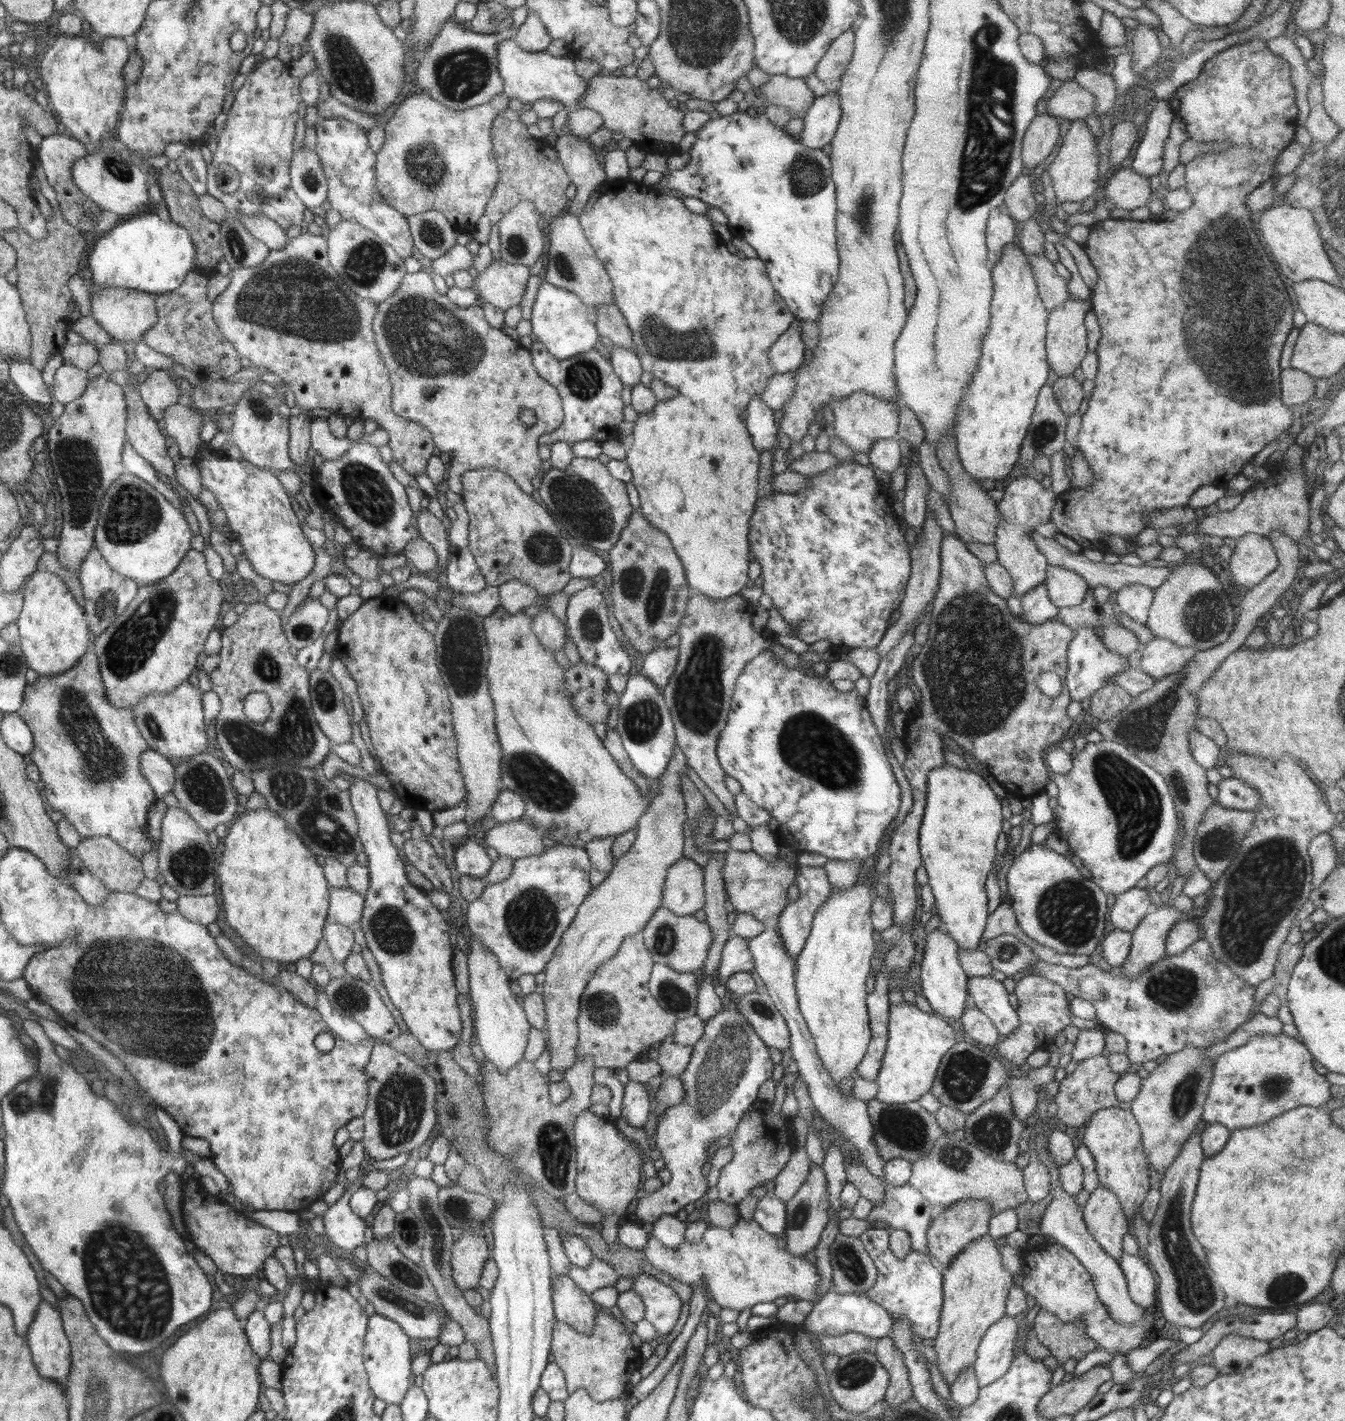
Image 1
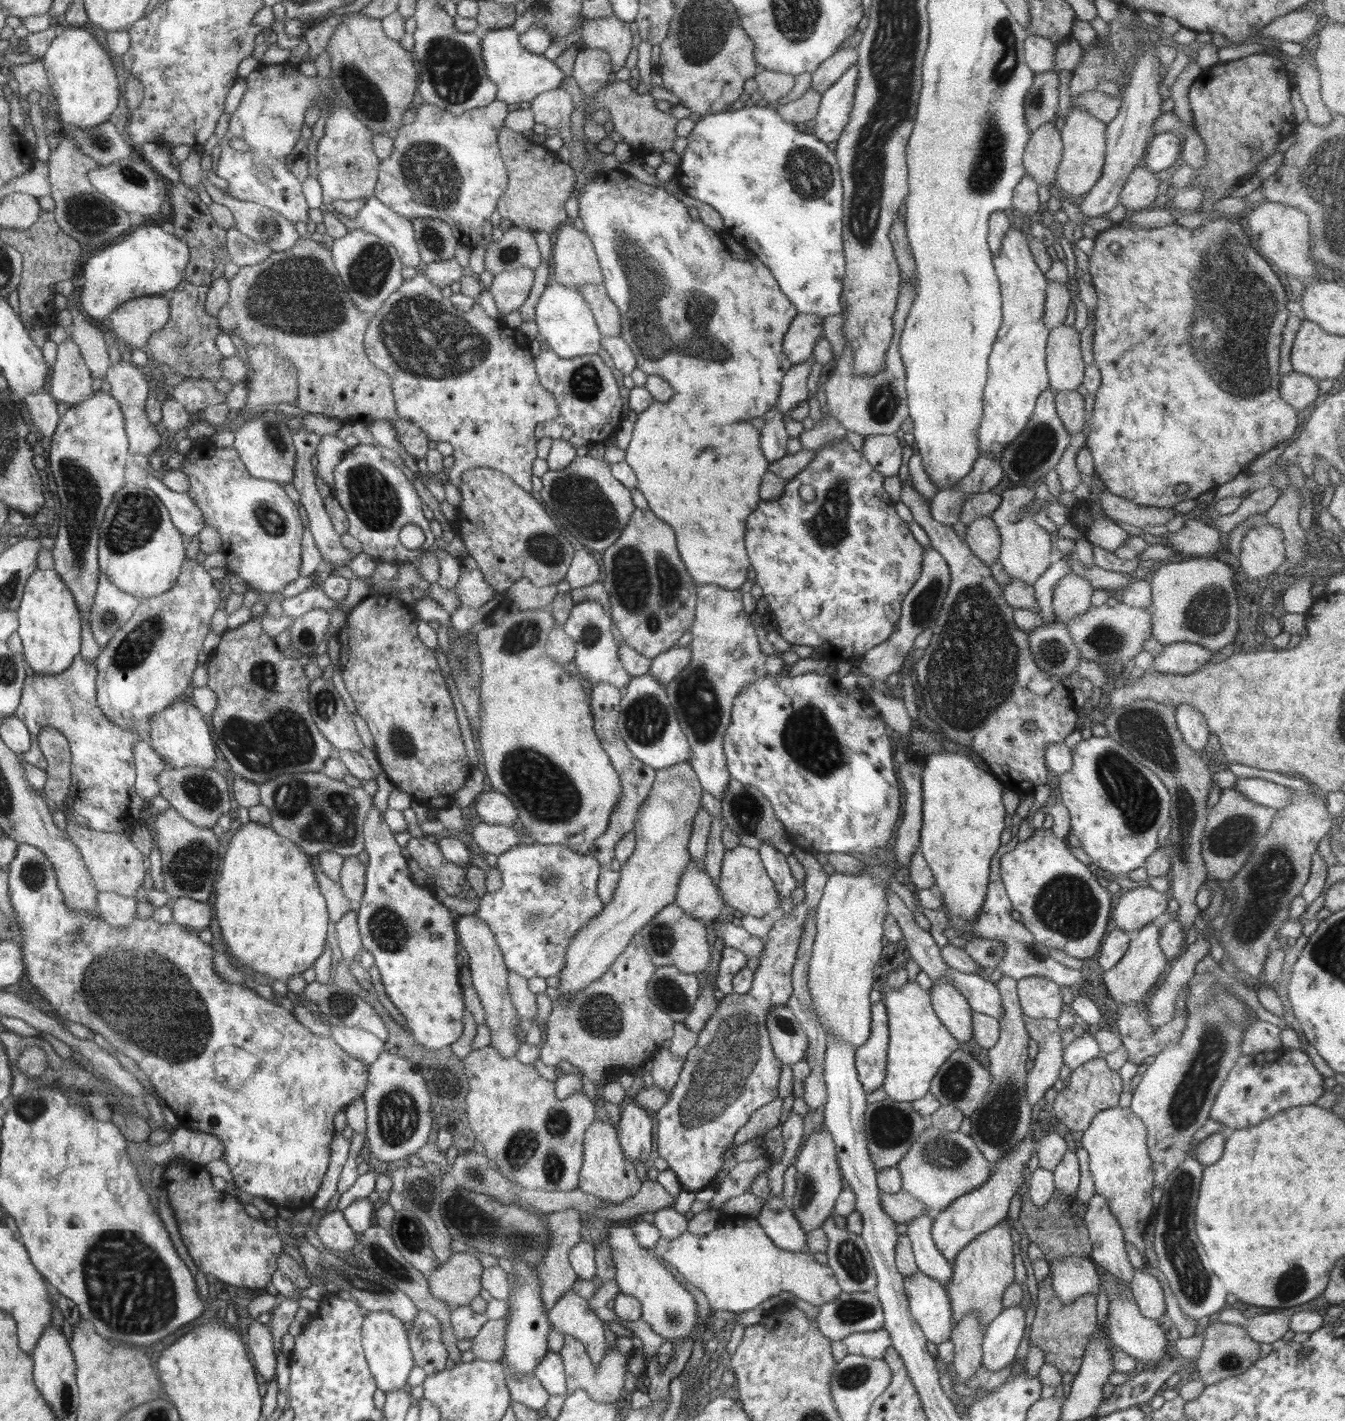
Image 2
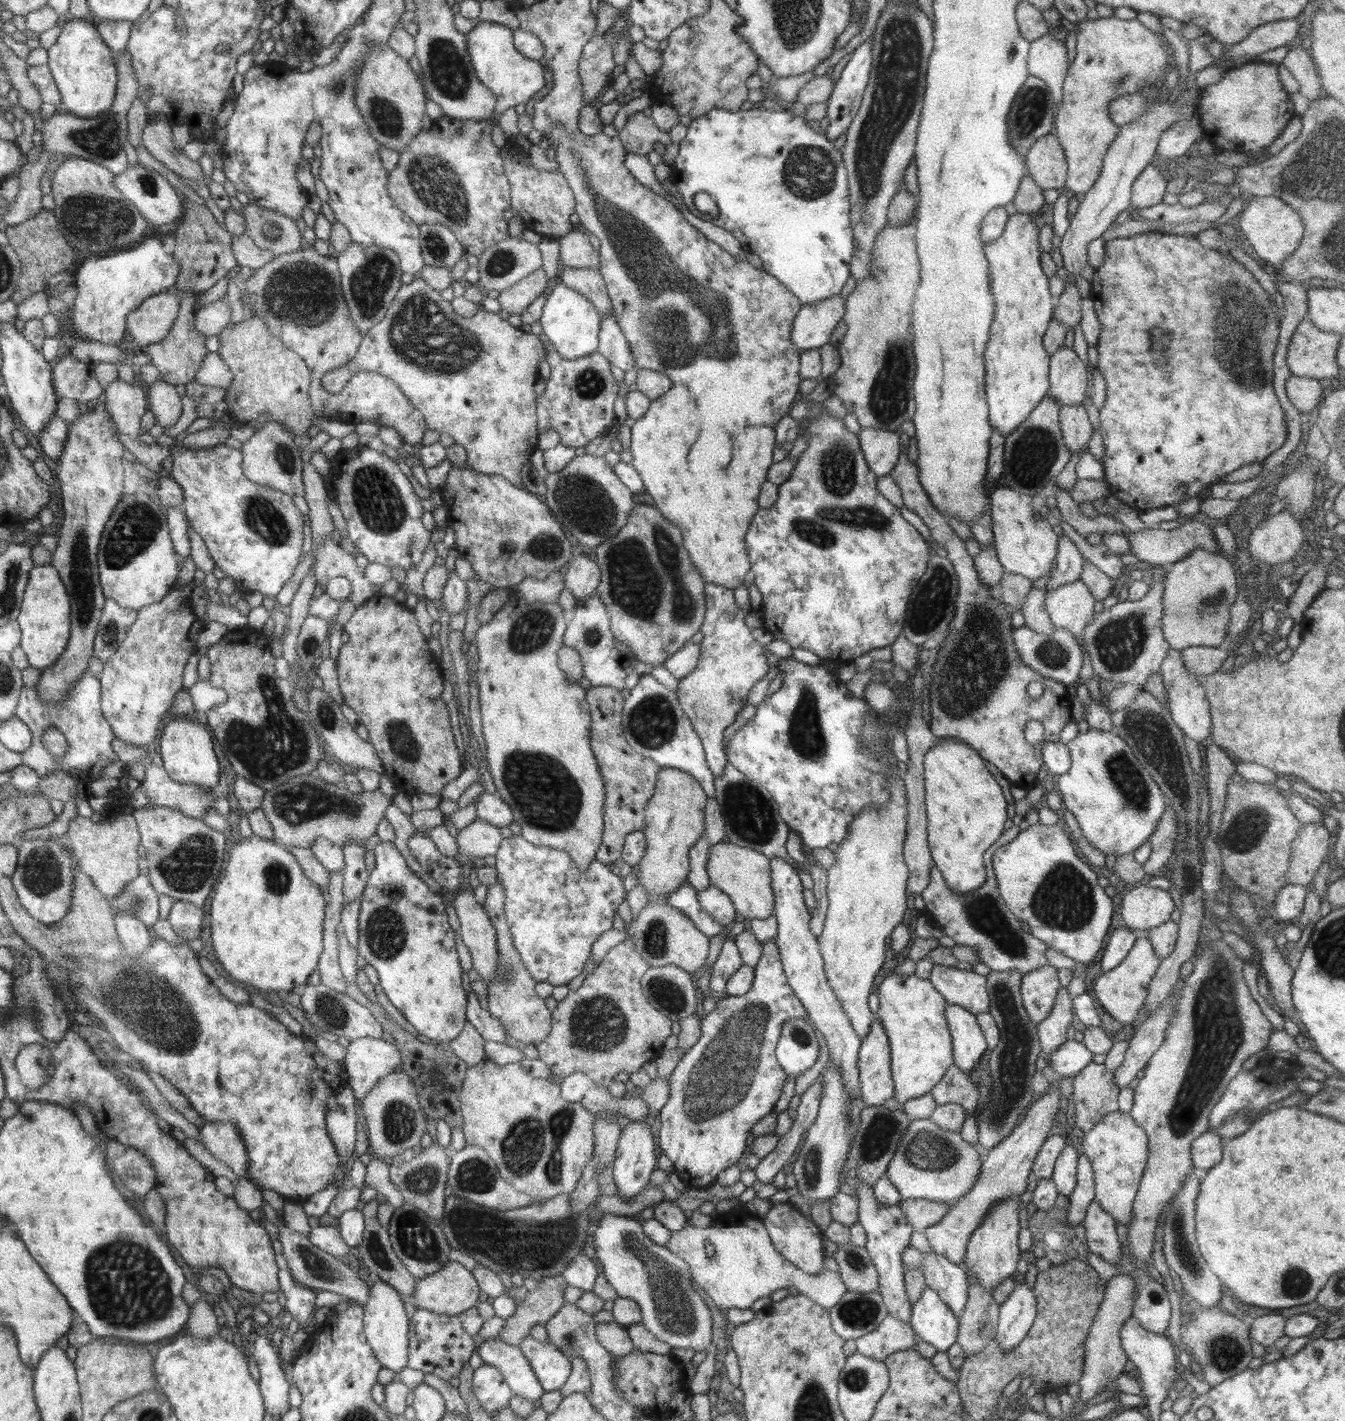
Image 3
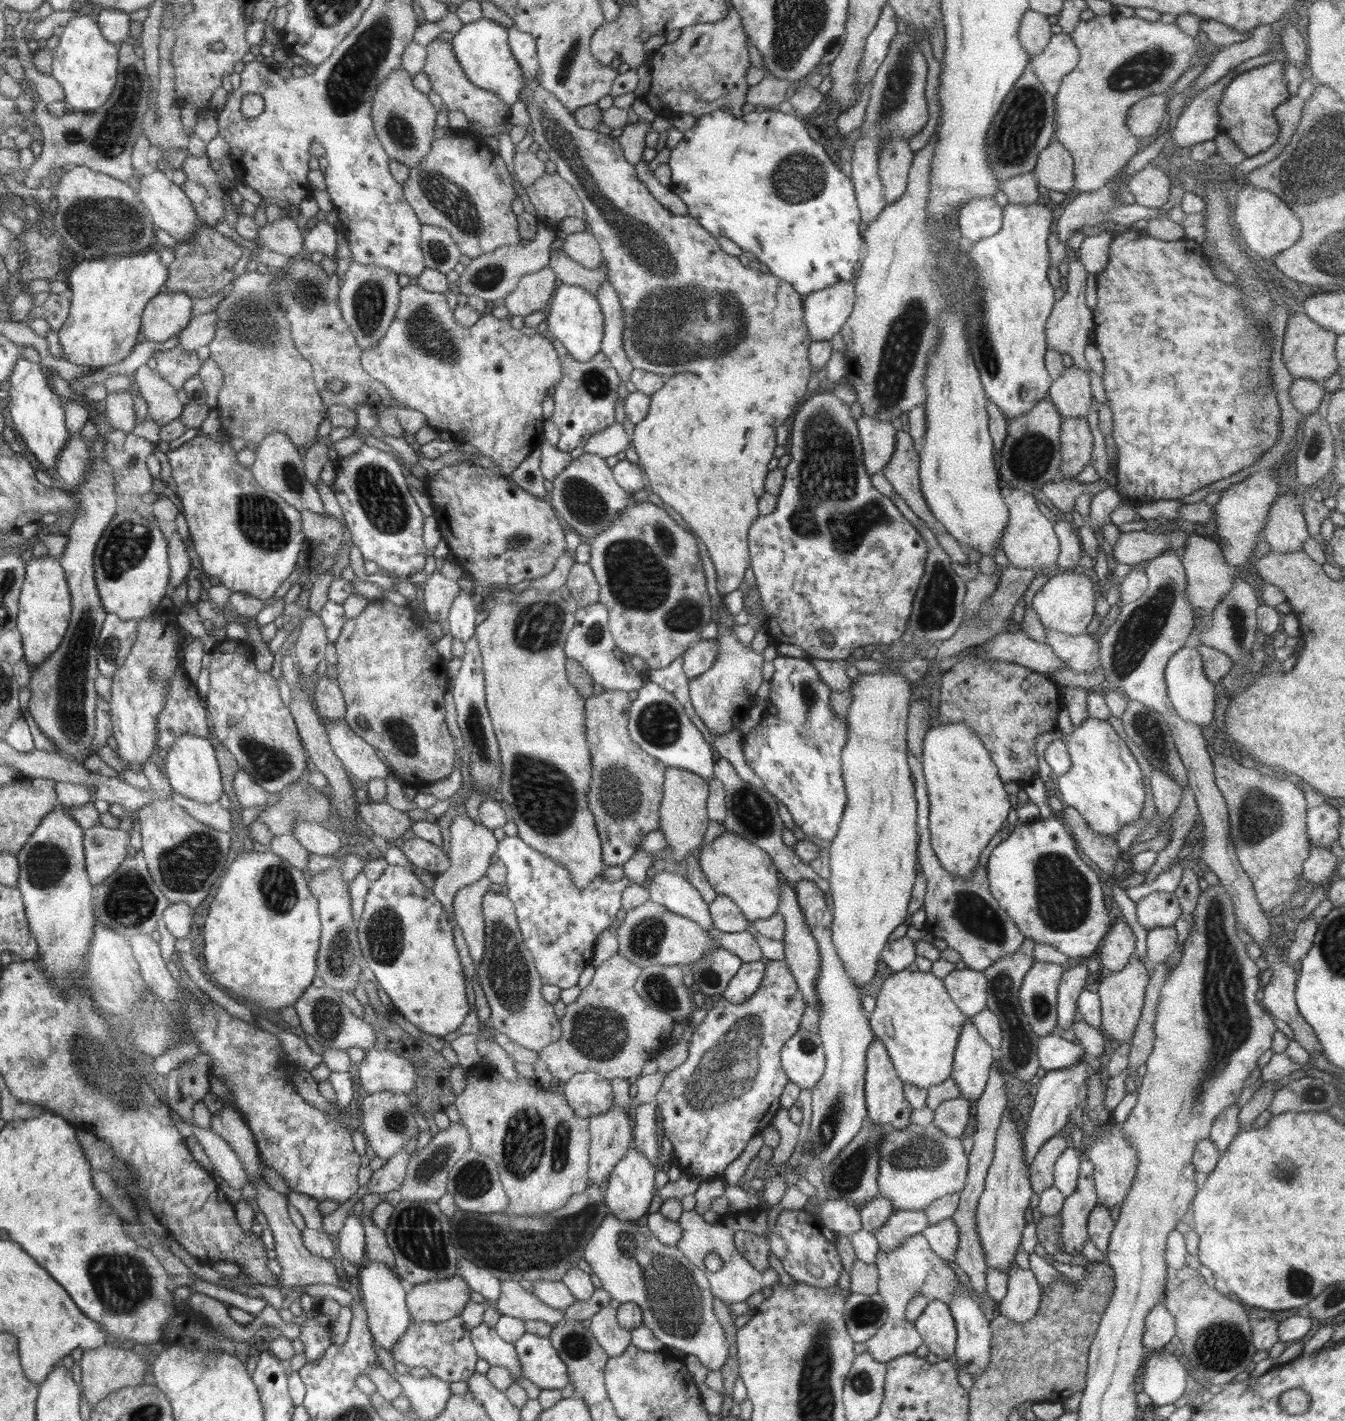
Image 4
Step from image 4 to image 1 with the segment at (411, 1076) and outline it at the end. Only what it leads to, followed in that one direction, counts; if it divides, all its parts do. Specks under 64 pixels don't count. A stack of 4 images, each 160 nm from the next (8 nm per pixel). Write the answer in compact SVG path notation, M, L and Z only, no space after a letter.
M320 991L320 993L316 992L316 994L317 1009L319 1010L322 1020L328 1025L333 1035L337 1034L342 1040L350 1044L358 1044L363 1040L371 1039L359 1022L342 1014L330 1004L324 991Z

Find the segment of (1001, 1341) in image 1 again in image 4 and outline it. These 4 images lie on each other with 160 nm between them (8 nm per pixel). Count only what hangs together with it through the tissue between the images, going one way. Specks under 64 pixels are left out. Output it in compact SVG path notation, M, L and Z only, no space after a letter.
M1015 1266L1006 1273L1007 1293L999 1301L999 1311L1015 1323L1025 1323L1037 1313L1043 1292L1030 1269Z

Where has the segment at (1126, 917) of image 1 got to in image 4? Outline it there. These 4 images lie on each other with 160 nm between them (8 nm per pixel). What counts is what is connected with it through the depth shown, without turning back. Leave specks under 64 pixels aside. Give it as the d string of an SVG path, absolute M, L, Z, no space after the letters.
M1152 892L1136 903L1140 926L1147 931L1156 927L1174 927L1181 916L1180 903L1174 893Z

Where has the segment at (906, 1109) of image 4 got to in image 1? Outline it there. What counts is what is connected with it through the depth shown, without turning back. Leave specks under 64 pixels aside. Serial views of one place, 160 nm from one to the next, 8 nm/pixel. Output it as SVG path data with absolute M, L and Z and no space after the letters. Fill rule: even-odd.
M945 533L941 542L941 573L939 589L931 602L928 619L928 640L922 652L916 656L912 664L912 681L920 689L922 703L918 705L907 720L905 735L901 739L906 751L907 760L901 765L903 773L912 787L913 805L890 837L889 854L891 855L890 872L887 873L887 887L890 890L893 908L893 925L902 926L902 937L894 947L888 951L882 972L876 977L874 991L868 993L867 1011L869 1012L869 1027L871 1039L867 1051L857 1066L857 1076L864 1080L877 1079L882 1057L884 1056L888 1040L889 1006L888 993L896 980L895 972L909 972L916 952L912 941L912 925L910 922L916 916L917 908L915 872L923 866L919 851L919 830L926 806L927 774L936 767L946 764L944 758L944 743L941 736L952 738L964 752L968 752L981 764L985 764L989 774L994 777L1006 793L1020 801L1030 799L1044 792L1044 785L1048 782L1048 767L1045 755L1051 748L1069 736L1076 727L1075 721L1068 717L1066 707L1071 701L1070 692L1066 689L1067 653L1075 632L1064 625L1058 618L1044 622L1042 625L1026 624L1018 616L1014 616L1006 604L1006 599L992 592L984 572L985 563L980 561L966 547L956 534ZM1042 672L1054 672L1061 680L1062 690L1056 698L1044 696L1036 688Z

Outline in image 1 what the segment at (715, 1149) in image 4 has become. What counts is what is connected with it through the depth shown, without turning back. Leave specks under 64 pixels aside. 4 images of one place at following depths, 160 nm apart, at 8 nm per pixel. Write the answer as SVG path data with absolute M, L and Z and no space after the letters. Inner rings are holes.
M799 865L795 883L796 887L799 889L799 897L794 902L787 904L774 921L777 930L779 930L781 939L785 944L784 948L788 951L788 954L794 962L798 958L800 951L804 948L806 939L810 934L816 909L831 894L831 884L824 867ZM732 1004L729 1008L722 1009L716 1016L706 1019L704 1034L700 1040L693 1044L690 1062L679 1079L684 1085L684 1102L676 1106L668 1107L664 1116L659 1118L656 1129L657 1150L662 1153L662 1159L666 1163L666 1169L671 1173L671 1179L663 1184L658 1190L650 1192L638 1199L636 1216L641 1218L641 1224L654 1224L662 1215L676 1215L690 1202L697 1203L703 1200L703 1195L708 1192L707 1177L702 1174L702 1166L709 1162L708 1148L712 1142L722 1136L730 1136L738 1127L744 1112L758 1100L758 1091L768 1078L772 1076L775 1064L770 1059L768 1047L750 1026L746 1017Z

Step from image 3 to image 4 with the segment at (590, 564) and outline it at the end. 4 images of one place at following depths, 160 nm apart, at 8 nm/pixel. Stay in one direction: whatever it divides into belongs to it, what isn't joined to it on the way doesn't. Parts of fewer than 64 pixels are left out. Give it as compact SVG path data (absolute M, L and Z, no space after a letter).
M575 562L567 576L566 585L576 607L586 607L599 602L599 584L589 563Z

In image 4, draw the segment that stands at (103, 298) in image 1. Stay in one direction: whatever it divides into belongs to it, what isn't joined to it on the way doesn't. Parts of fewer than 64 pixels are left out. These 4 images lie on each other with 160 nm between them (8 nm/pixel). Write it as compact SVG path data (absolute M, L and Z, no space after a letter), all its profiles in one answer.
M162 291L150 298L141 320L141 339L166 342L186 328L192 318L192 301L184 292Z

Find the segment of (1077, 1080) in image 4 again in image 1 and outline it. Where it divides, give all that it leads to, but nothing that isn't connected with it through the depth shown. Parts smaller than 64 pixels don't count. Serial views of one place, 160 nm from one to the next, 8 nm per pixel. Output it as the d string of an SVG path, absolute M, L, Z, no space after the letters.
M964 1199L949 1205L937 1218L931 1219L931 1226L926 1232L930 1256L934 1256L944 1266L949 1266L953 1258L960 1254L966 1245L972 1244L974 1240L988 1233L991 1217L991 1204L984 1199Z

